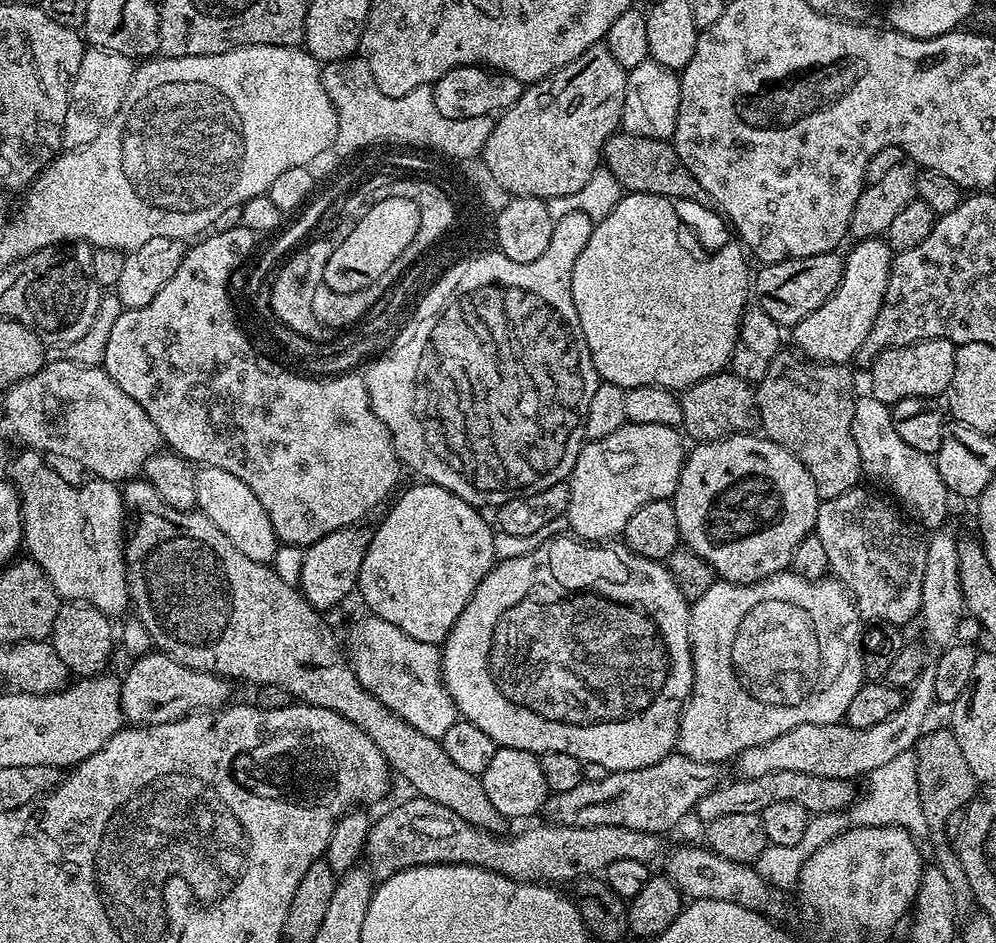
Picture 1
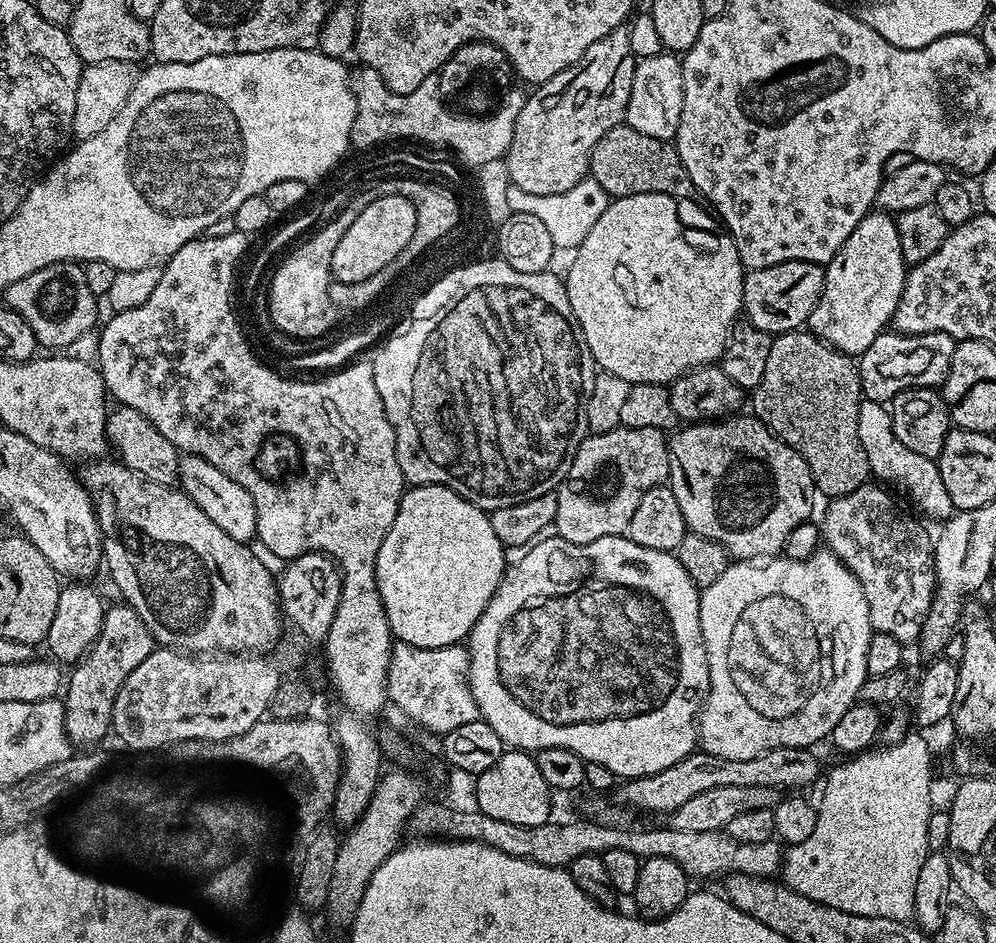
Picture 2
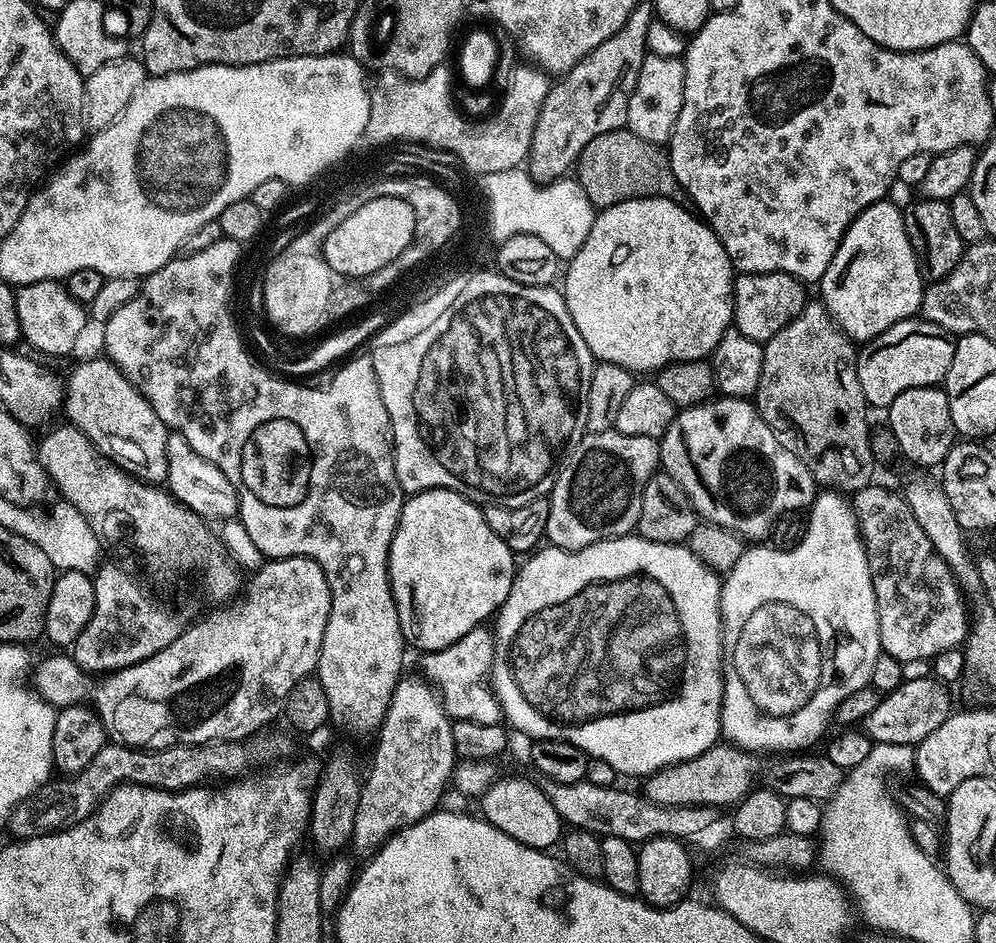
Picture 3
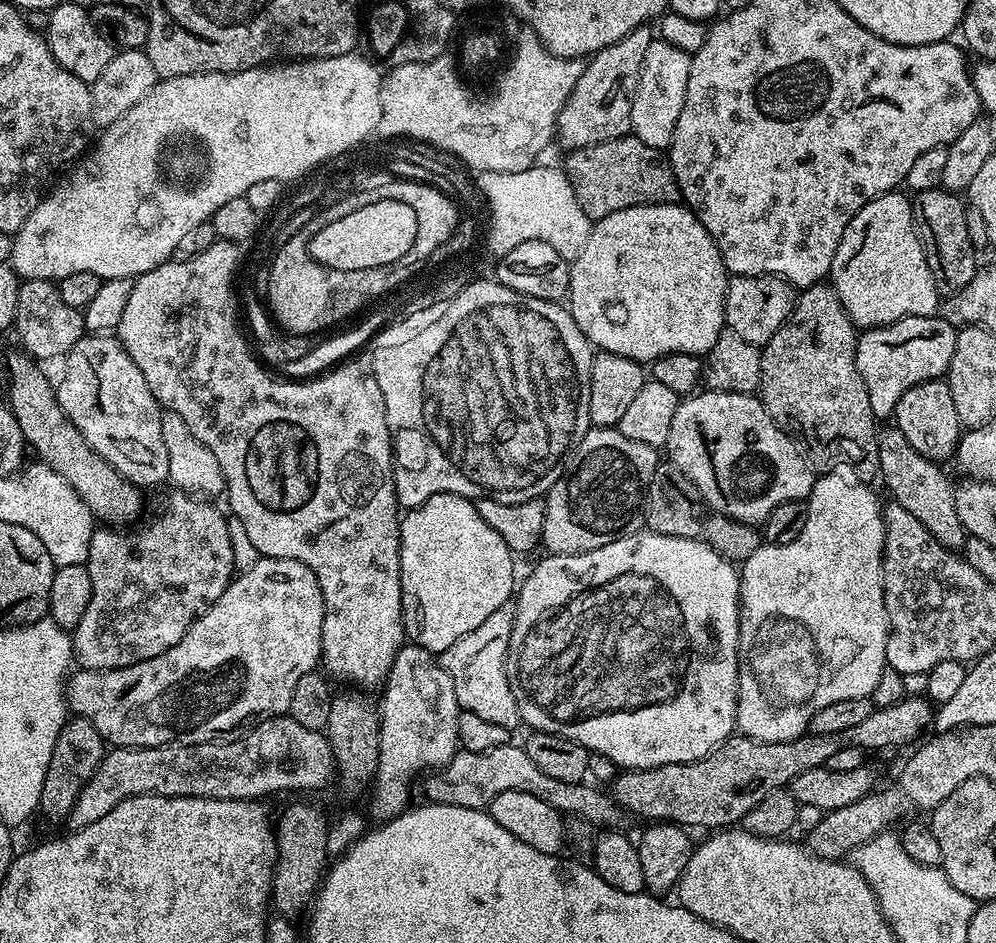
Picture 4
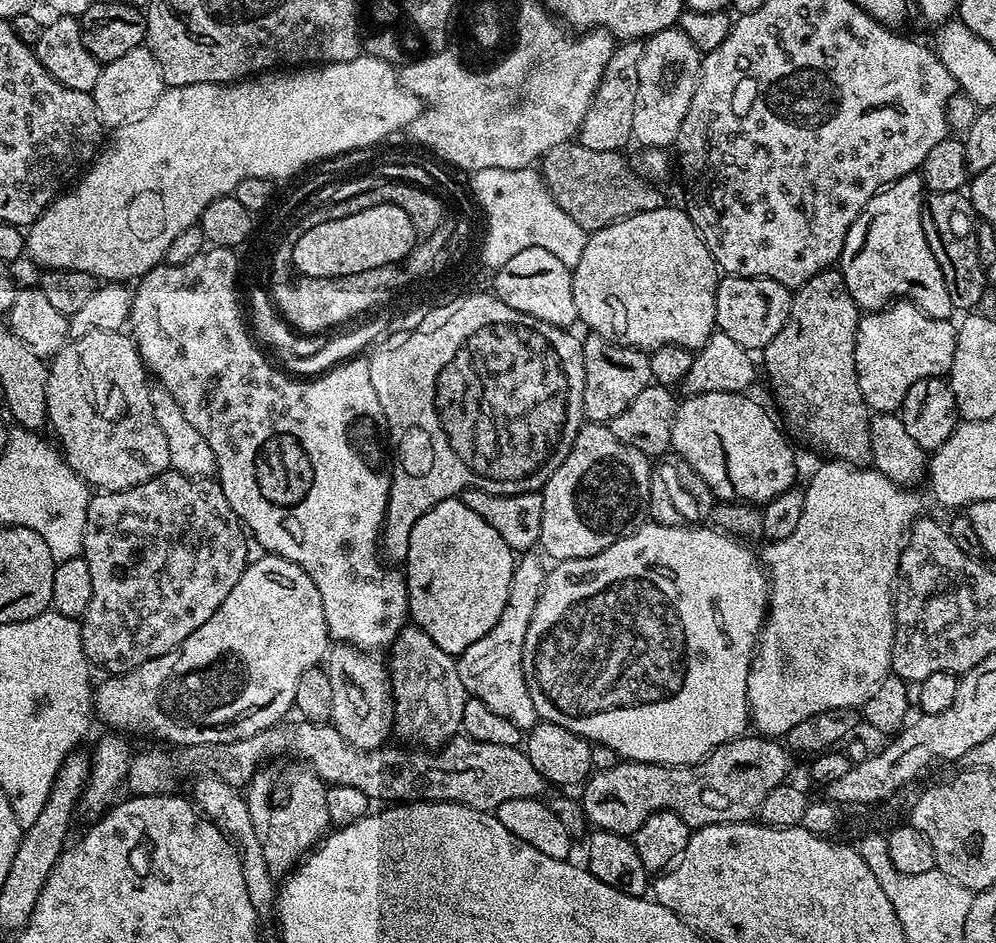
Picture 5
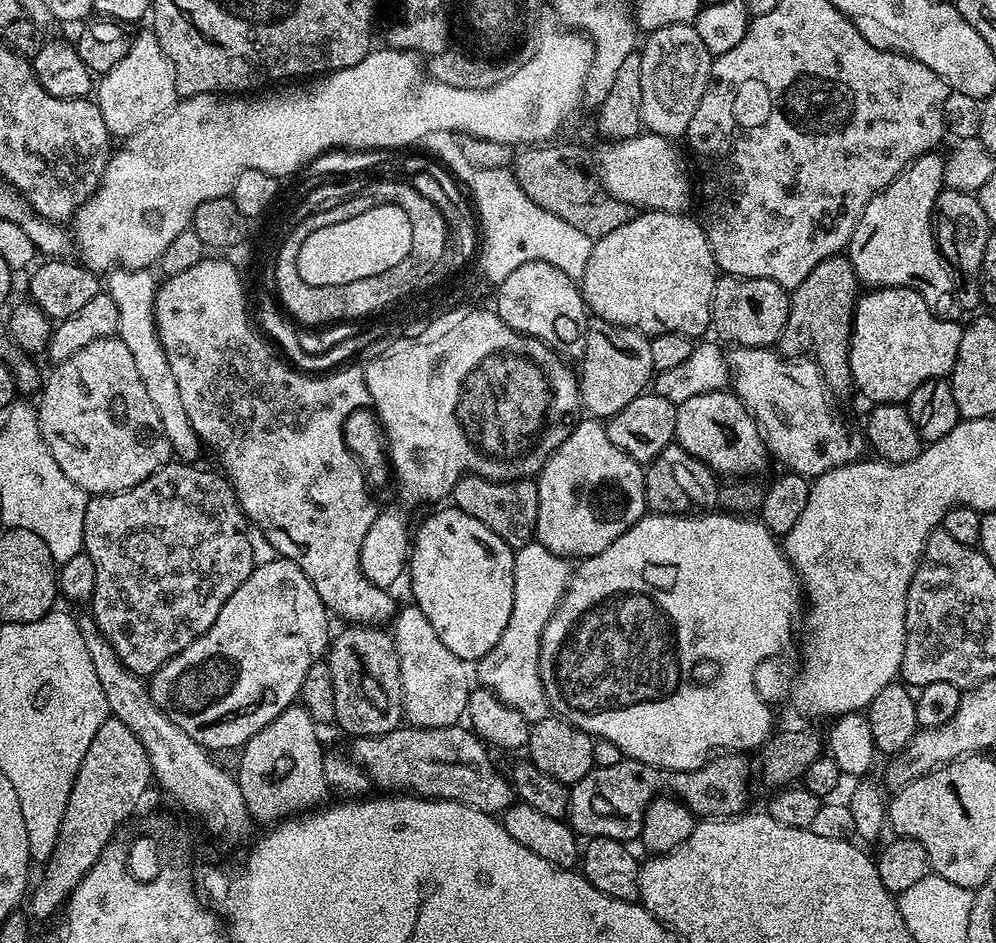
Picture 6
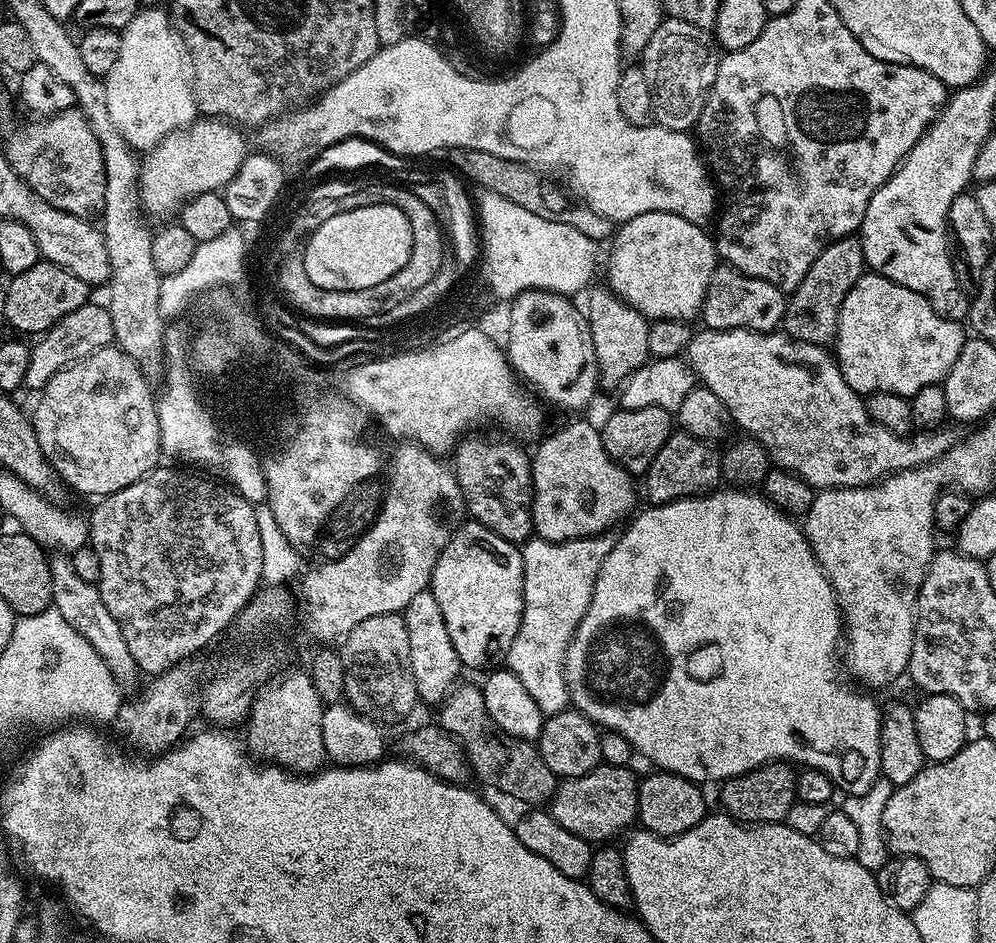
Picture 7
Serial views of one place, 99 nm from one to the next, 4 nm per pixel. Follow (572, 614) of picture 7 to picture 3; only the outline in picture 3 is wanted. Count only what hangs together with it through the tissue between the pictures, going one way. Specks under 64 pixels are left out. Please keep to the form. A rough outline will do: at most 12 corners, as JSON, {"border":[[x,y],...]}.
{"border":[[481,626],[419,658],[453,721],[500,724]]}

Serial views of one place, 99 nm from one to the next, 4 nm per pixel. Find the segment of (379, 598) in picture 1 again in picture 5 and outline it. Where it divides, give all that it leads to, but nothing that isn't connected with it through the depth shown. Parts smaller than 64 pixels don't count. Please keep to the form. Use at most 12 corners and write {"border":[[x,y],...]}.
{"border":[[463,499],[417,518],[408,615],[454,658],[498,622],[514,553]]}

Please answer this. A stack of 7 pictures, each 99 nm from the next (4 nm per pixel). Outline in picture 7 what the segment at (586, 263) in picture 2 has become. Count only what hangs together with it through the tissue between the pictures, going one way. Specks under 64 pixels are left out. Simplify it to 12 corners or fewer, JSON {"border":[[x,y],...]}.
{"border":[[669,212],[623,221],[607,287],[649,321],[695,321],[713,237]]}

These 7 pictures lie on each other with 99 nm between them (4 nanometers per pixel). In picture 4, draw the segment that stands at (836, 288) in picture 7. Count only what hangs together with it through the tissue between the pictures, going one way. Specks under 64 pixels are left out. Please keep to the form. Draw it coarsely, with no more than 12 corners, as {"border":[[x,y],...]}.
{"border":[[831,283],[763,345],[758,399],[813,469],[880,471]]}

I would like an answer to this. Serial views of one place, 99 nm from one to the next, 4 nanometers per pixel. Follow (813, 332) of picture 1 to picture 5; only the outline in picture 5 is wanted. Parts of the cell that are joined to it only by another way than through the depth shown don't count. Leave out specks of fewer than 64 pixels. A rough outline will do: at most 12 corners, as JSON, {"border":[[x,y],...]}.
{"border":[[920,174],[874,194],[838,270],[865,313],[903,298],[935,320],[950,290],[922,230]]}

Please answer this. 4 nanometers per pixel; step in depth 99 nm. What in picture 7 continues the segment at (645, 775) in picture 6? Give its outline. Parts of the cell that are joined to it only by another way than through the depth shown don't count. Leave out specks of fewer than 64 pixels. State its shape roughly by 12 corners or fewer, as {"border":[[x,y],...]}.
{"border":[[600,767],[561,779],[554,822],[589,842],[637,823],[638,776]]}

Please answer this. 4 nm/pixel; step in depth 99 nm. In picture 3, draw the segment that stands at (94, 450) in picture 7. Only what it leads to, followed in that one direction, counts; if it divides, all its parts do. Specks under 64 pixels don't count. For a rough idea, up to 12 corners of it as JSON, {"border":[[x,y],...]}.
{"border":[[107,358],[66,380],[66,412],[118,467],[168,479],[170,430]]}

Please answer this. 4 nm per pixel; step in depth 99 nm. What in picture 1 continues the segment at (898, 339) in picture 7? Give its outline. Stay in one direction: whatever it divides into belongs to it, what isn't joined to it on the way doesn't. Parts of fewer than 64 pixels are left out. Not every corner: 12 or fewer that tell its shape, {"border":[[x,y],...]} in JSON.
{"border":[[923,340],[884,349],[870,365],[870,395],[943,397],[957,345]]}

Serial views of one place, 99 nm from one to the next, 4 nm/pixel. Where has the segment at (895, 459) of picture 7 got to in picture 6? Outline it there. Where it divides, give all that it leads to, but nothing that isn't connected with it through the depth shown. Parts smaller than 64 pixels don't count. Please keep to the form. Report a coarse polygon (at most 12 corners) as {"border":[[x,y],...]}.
{"border":[[727,353],[773,461],[815,478],[861,459],[820,367]]}

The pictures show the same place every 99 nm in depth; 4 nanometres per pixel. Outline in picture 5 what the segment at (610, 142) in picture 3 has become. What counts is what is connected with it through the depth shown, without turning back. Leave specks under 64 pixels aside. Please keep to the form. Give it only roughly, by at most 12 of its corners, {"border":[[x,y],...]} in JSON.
{"border":[[562,142],[544,184],[586,233],[666,200],[620,152]]}

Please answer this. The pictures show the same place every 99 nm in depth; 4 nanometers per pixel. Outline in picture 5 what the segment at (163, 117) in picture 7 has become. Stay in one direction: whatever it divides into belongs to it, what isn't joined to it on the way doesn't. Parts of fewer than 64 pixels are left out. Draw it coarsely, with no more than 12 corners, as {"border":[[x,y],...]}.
{"border":[[141,46],[103,65],[91,94],[105,129],[145,116],[164,71]]}

